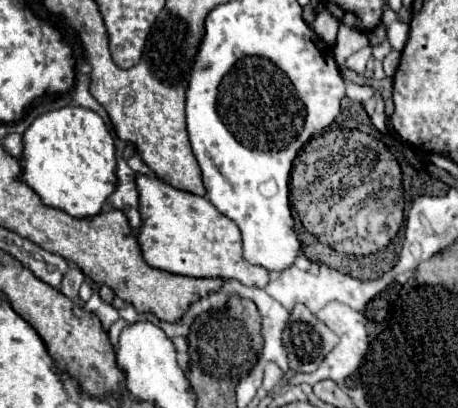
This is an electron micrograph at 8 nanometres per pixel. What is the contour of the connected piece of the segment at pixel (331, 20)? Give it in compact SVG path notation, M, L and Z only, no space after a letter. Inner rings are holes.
M323 7L323 11L319 11L319 13L315 15L315 21L313 21L311 29L313 29L325 43L333 45L333 43L335 43L335 37L337 37L339 25L341 25L339 19L333 17L333 15L327 11L327 7Z

